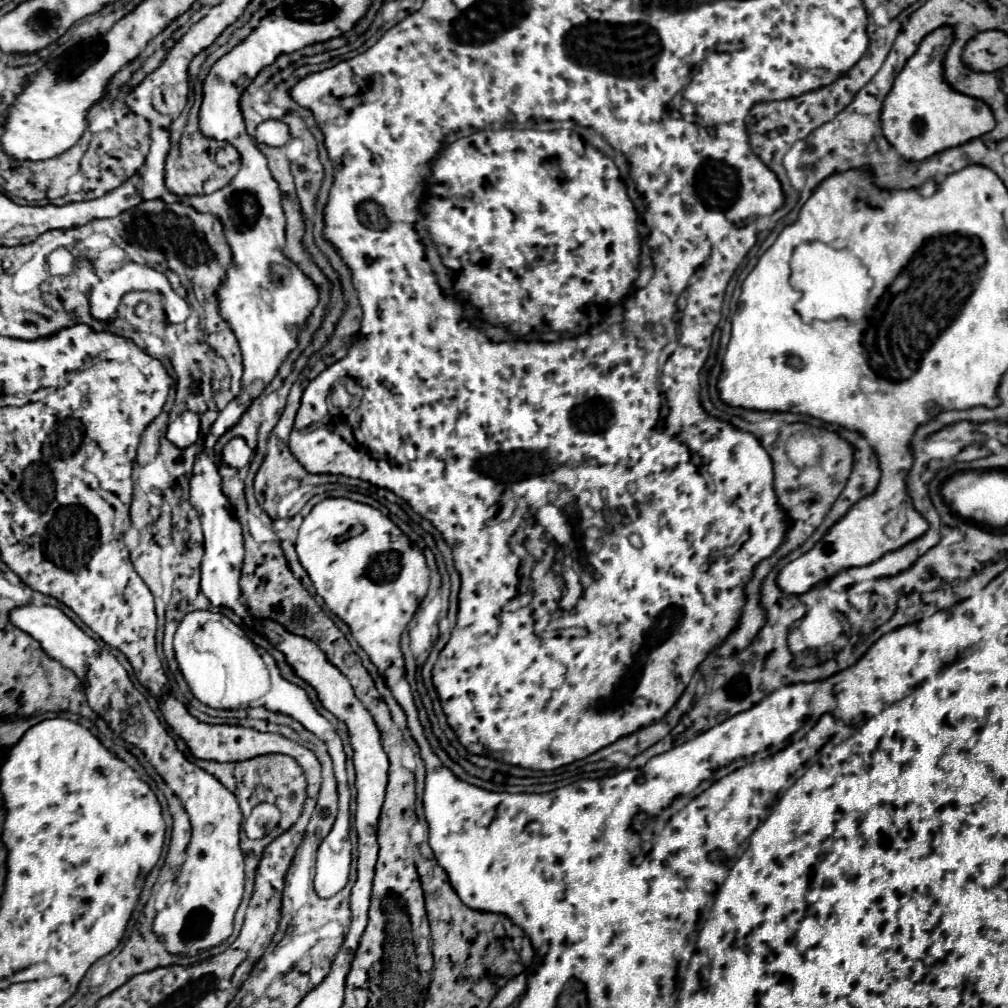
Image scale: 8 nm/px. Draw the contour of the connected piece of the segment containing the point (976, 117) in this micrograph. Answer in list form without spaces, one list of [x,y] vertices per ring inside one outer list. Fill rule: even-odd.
[[[940,27],[920,43],[918,51],[908,59],[896,75],[890,93],[882,103],[882,133],[900,157],[906,161],[924,161],[950,147],[958,147],[994,129],[990,107],[974,97],[954,91],[942,77],[944,53],[952,45],[952,29]]]

